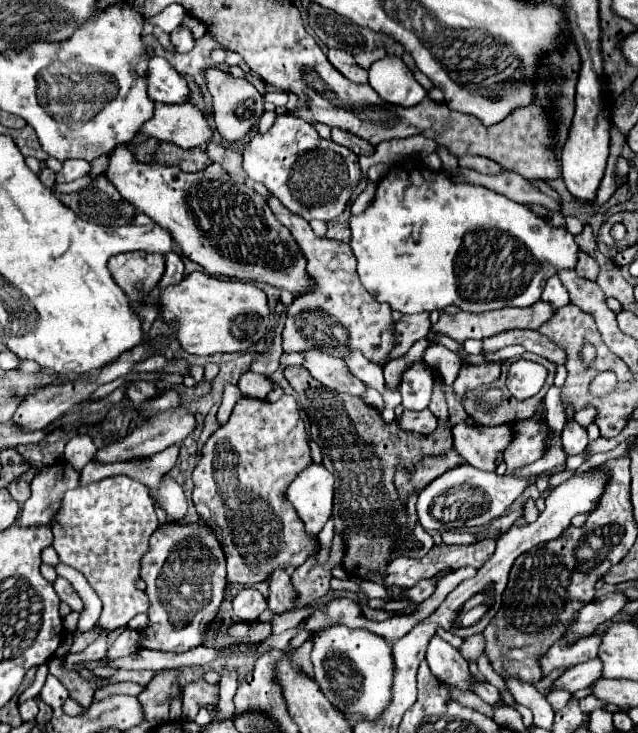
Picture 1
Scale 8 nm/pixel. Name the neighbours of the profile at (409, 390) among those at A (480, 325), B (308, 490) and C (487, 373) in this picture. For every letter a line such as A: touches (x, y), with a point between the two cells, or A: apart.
A: apart
B: apart
C: apart

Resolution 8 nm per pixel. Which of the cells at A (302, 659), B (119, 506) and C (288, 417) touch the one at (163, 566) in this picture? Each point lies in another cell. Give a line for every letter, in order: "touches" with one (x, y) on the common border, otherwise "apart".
A: apart
B: touches (145, 552)
C: touches (222, 547)

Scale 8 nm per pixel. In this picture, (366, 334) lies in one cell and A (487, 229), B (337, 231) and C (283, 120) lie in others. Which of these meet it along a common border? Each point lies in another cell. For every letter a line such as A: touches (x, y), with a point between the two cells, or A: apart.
A: touches (362, 284)
B: touches (337, 239)
C: touches (288, 208)

